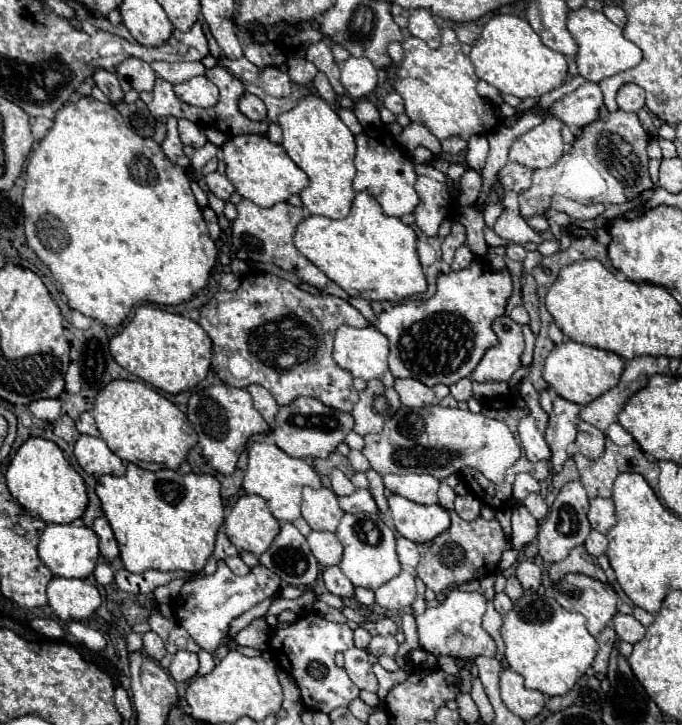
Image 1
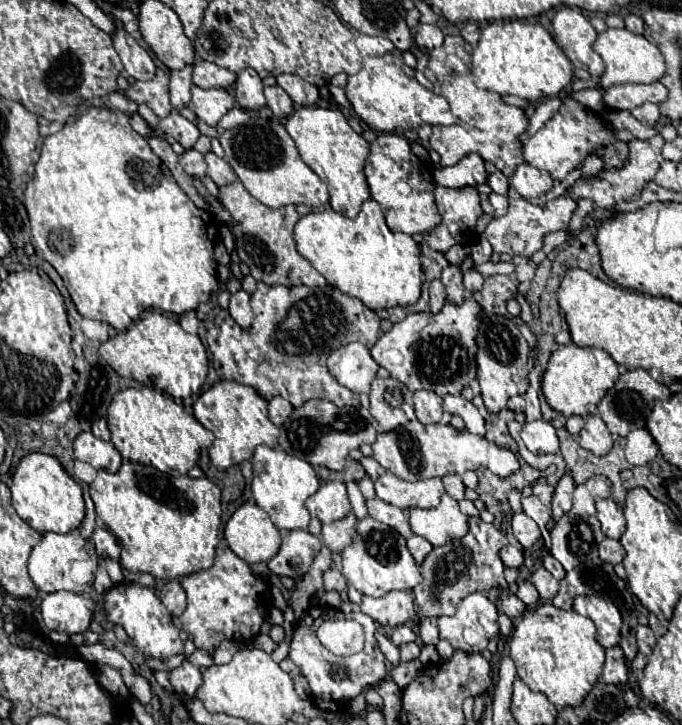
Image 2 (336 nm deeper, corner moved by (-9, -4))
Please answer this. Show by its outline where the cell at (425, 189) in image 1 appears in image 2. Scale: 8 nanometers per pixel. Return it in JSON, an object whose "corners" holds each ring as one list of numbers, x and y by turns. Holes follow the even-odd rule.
{"corners":[[435,187,435,203,441,213,441,223,427,233,427,243,433,251,445,253,451,245,475,237,475,223,483,215,479,193,475,187,449,189]]}

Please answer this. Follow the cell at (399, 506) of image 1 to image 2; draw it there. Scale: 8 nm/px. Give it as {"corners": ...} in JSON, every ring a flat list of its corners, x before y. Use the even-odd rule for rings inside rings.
{"corners":[[447,493,441,497,439,507,409,509,409,525,415,535,425,537,435,547,453,539,461,539,469,529,467,517,459,511,457,501]]}

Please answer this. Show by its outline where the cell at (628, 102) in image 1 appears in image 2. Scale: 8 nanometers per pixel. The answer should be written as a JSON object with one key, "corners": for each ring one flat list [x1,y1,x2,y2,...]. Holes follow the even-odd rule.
{"corners":[[643,103,643,105,635,107,631,113,643,125,655,125,659,121,659,117,661,117,661,113,659,113,659,109,657,109,655,103]]}

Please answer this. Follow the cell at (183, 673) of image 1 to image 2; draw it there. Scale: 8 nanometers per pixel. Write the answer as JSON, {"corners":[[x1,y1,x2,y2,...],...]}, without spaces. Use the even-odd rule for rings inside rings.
{"corners":[[183,661,183,665,175,667,169,673,169,681,177,693,195,695,195,691,201,685,201,671,199,671,199,667,191,665,189,661]]}

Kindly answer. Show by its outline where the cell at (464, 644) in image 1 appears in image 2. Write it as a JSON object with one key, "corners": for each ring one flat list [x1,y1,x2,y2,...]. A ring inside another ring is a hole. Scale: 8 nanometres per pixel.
{"corners":[[467,595,453,617,439,617,439,637,449,641,453,649,465,653,479,653,487,643,499,635,497,607,483,595]]}

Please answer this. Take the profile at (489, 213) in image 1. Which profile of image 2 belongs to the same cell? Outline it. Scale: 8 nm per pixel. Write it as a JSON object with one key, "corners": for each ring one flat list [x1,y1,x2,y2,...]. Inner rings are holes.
{"corners":[[513,189,509,191,509,211,507,215,499,219,491,219,491,223,485,227,485,237,493,245,493,251,497,253,509,253,509,255,523,255,531,257,535,251,543,247,543,235,549,231,559,231,569,225,571,215,575,213,577,203,571,197,557,197,555,201,547,203,545,207,531,205,527,199,517,195]]}

